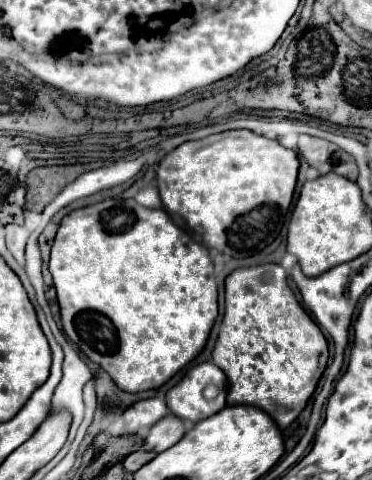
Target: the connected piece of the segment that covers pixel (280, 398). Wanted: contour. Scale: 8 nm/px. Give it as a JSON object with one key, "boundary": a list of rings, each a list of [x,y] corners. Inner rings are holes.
{"boundary":[[[265,263],[235,269],[225,279],[225,315],[211,361],[227,375],[227,405],[253,405],[271,415],[279,429],[287,429],[305,409],[321,379],[329,359],[327,339],[317,323],[305,313],[287,285],[287,273],[281,265]]]}

